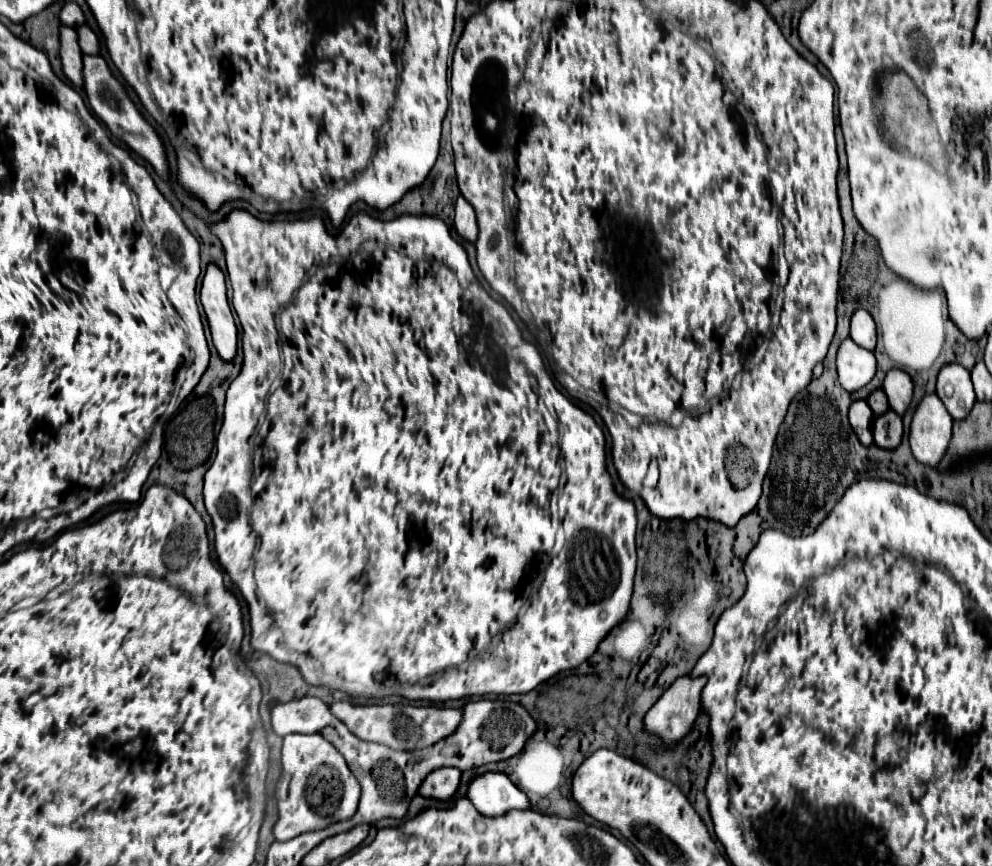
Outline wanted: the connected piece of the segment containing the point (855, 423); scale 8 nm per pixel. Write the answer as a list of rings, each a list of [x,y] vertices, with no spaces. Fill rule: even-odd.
[[[856,400],[850,410],[848,410],[848,420],[852,424],[852,430],[856,432],[858,440],[864,444],[864,446],[870,446],[872,444],[872,430],[870,430],[870,424],[872,424],[872,410],[868,408],[866,400]]]

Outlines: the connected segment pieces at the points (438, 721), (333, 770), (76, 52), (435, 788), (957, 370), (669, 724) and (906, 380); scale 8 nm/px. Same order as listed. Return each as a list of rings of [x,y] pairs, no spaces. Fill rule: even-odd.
[[[334,702],[330,710],[340,718],[358,738],[368,742],[388,744],[394,750],[418,750],[432,746],[442,738],[450,736],[462,720],[462,712],[456,708],[438,708],[438,706],[410,706],[410,704],[372,704],[372,706],[354,706],[350,702]]]
[[[288,734],[282,746],[282,776],[288,778],[288,790],[278,798],[280,818],[274,836],[280,842],[292,840],[304,832],[322,830],[334,822],[354,816],[360,800],[360,784],[350,772],[344,756],[320,734]]]
[[[60,26],[60,60],[66,78],[74,86],[82,86],[82,52],[74,28]]]
[[[438,768],[438,772],[430,772],[420,784],[420,796],[448,800],[460,784],[460,770],[458,768]]]
[[[946,364],[938,374],[936,394],[954,420],[968,416],[976,402],[970,372],[960,364]]]
[[[682,676],[680,680],[674,680],[672,686],[646,714],[644,718],[646,730],[658,734],[666,746],[672,746],[678,740],[682,740],[690,732],[698,716],[700,692],[704,684],[706,684],[704,676],[700,678]]]
[[[890,370],[882,382],[882,390],[888,396],[890,408],[902,416],[906,412],[906,408],[910,406],[910,400],[912,400],[914,384],[912,384],[910,376],[902,370]]]

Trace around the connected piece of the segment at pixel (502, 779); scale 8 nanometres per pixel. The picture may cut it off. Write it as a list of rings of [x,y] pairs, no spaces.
[[[486,772],[470,780],[466,798],[484,816],[500,816],[510,810],[526,810],[528,798],[506,774]]]

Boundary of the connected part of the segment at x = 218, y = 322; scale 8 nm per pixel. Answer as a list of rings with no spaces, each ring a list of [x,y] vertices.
[[[214,264],[208,266],[206,276],[202,280],[200,302],[202,302],[204,314],[206,314],[210,332],[212,332],[214,348],[224,362],[230,362],[236,356],[238,332],[236,332],[234,316],[232,316],[228,300],[226,300],[224,274]]]

